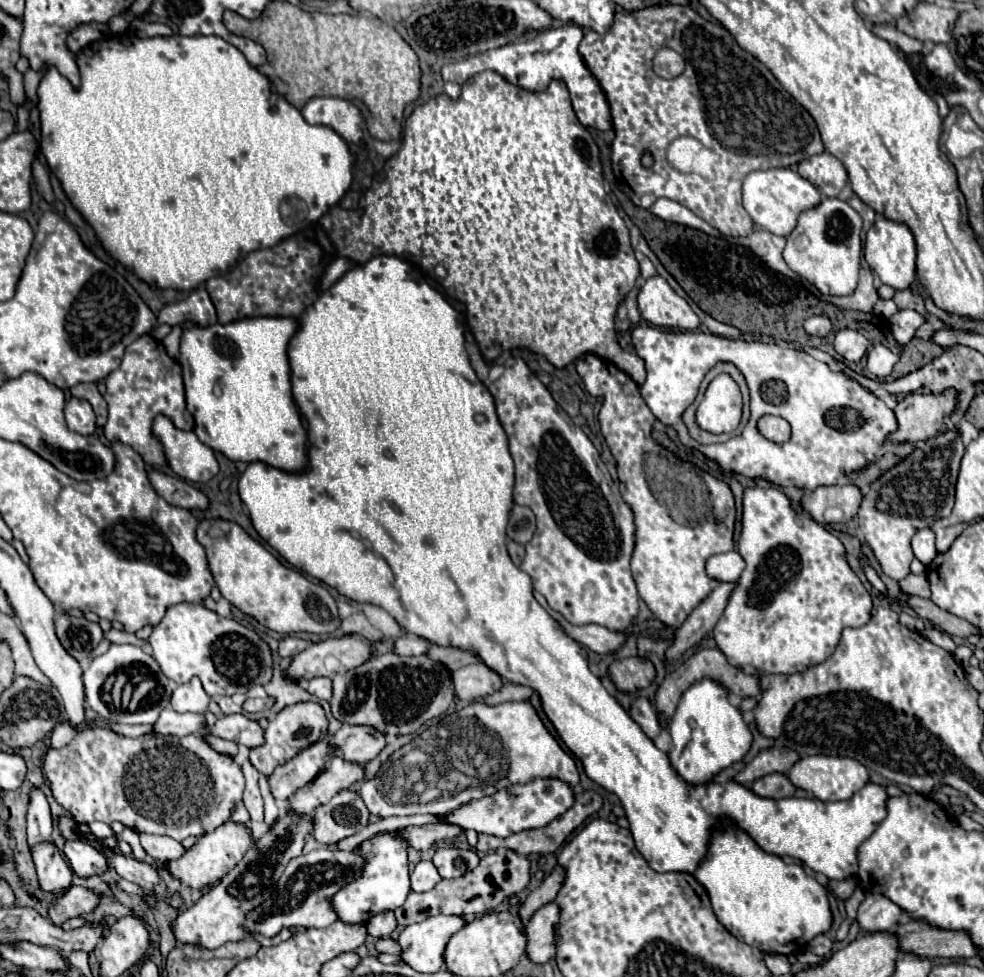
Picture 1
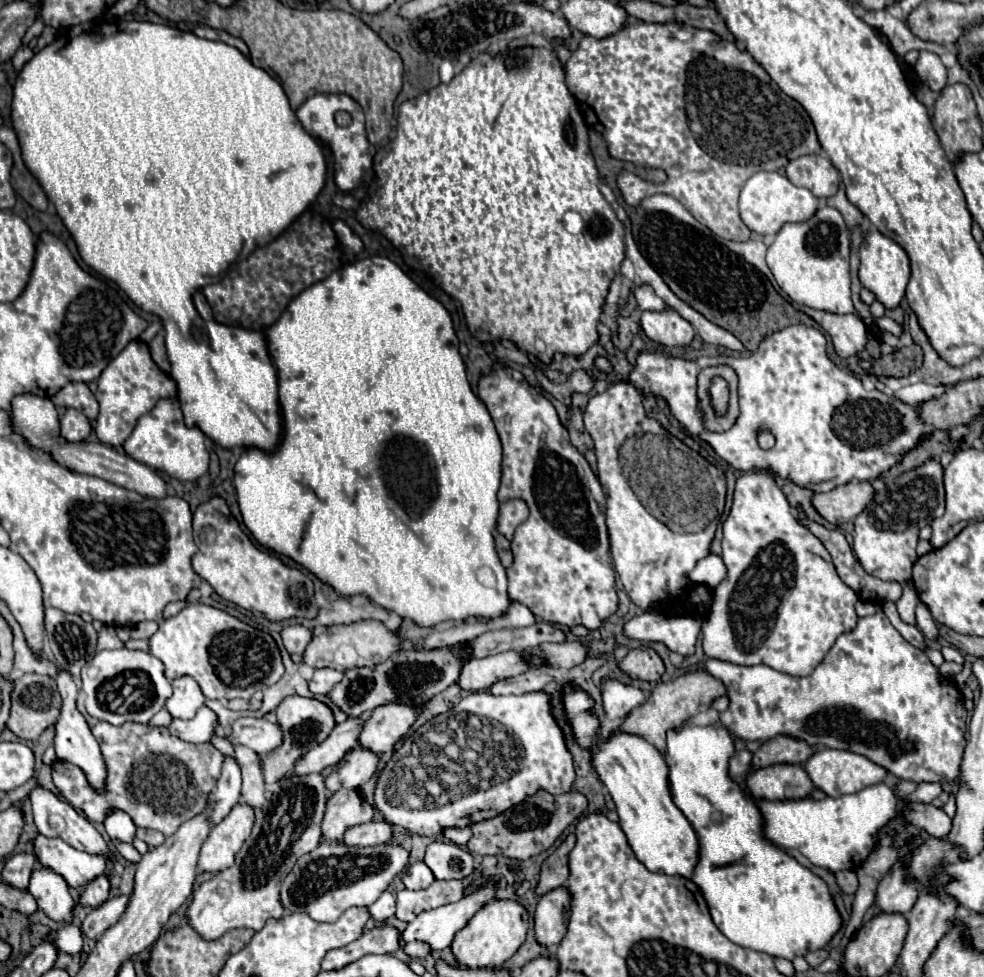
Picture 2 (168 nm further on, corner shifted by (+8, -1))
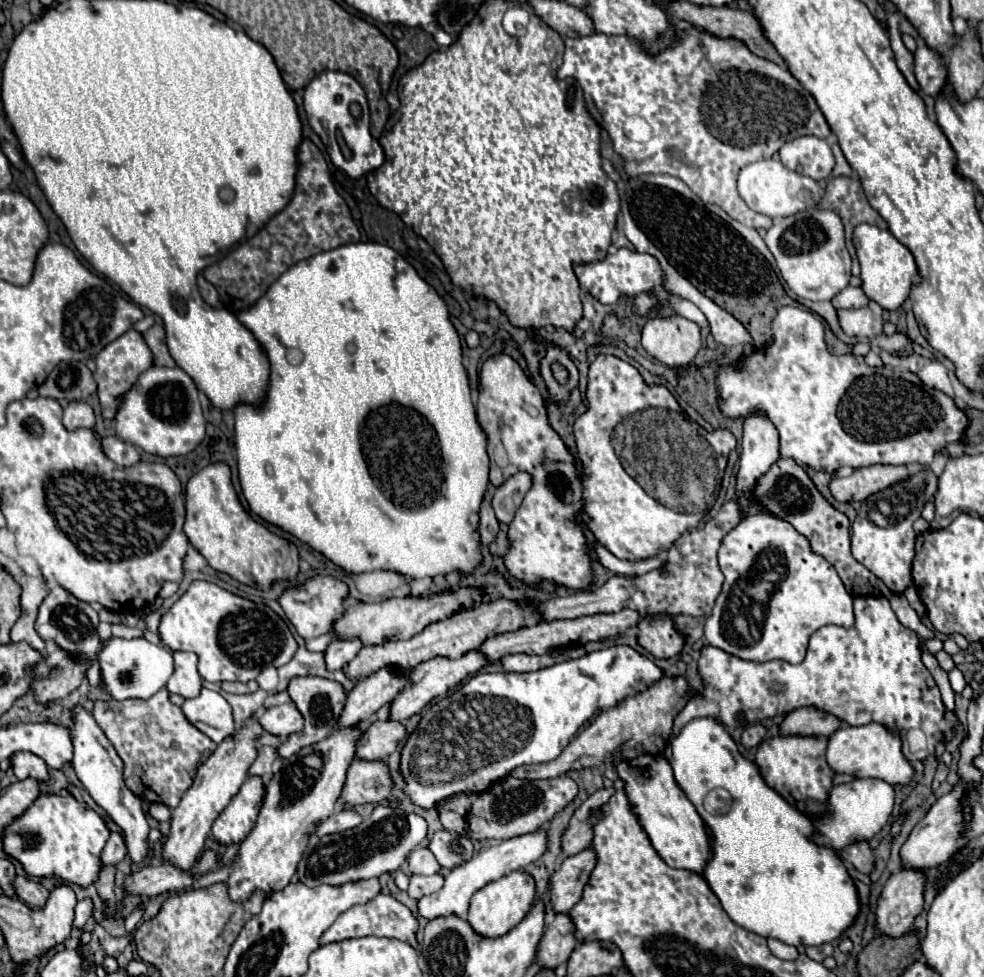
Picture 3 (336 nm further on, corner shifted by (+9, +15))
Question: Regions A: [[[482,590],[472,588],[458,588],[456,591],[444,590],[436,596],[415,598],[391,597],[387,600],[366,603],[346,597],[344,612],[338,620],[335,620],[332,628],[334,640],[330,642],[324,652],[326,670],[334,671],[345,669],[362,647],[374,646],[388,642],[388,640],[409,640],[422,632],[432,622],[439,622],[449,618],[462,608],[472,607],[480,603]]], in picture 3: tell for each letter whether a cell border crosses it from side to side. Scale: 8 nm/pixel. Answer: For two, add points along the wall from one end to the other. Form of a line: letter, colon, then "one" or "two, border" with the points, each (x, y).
A: two, border (335, 639), (358, 639), (362, 646)

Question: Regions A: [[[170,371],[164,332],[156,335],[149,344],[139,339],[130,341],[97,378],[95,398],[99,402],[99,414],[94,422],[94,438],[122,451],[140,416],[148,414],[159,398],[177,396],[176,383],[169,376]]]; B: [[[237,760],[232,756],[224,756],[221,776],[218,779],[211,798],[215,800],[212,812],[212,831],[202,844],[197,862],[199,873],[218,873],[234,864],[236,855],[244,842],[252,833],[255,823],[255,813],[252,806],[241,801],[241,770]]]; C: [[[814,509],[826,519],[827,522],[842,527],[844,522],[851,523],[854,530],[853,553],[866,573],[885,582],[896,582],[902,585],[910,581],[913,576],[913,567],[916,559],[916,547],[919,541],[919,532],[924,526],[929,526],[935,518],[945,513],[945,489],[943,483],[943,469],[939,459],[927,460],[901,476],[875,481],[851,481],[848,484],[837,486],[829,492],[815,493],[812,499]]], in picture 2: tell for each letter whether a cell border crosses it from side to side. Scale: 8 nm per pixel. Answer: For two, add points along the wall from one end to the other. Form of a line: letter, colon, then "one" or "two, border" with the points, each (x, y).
A: two, border (149, 344), (148, 348), (151, 359), (168, 374)
B: two, border (241, 802), (236, 803), (220, 821), (213, 825)
C: two, border (871, 481), (874, 495), (851, 523)

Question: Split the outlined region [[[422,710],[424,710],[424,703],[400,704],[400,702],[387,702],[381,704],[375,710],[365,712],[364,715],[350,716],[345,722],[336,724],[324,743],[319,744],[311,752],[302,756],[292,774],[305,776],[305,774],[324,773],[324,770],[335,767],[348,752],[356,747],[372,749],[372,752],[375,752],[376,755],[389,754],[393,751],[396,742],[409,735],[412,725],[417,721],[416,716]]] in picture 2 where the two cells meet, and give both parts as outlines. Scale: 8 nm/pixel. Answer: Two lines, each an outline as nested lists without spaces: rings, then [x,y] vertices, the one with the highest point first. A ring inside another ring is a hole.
[[[387,702],[363,715],[363,731],[358,740],[359,748],[369,748],[376,755],[389,754],[396,742],[407,737],[416,716],[424,710],[424,703],[400,704]]]
[[[363,715],[350,716],[345,722],[336,724],[324,743],[302,756],[292,774],[305,776],[305,774],[324,773],[324,770],[335,767],[348,752],[359,747],[358,740],[363,725]]]

